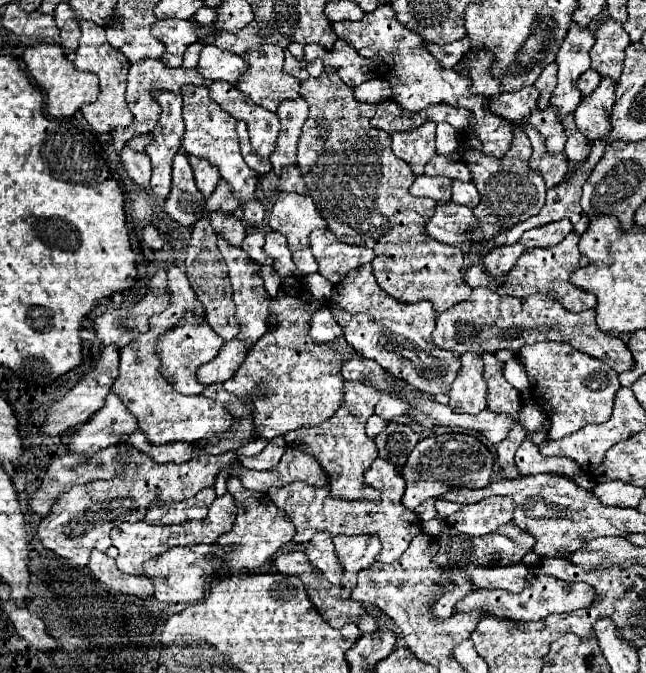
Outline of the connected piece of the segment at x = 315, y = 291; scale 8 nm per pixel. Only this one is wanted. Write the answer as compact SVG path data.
M313 274L313 276L307 276L307 290L309 290L319 302L327 302L327 298L331 296L333 284L329 284L329 280L321 278L319 274Z

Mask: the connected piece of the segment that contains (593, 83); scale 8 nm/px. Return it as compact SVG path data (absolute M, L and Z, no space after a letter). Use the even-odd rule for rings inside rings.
M587 70L585 74L579 76L579 80L577 80L577 88L581 90L583 96L587 96L587 94L591 94L591 90L597 88L599 80L601 80L601 76L599 76L595 70Z

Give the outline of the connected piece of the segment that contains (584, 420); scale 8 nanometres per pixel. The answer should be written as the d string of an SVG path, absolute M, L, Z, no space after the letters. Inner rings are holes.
M537 342L533 346L523 346L517 356L527 370L533 402L543 408L551 422L551 440L565 438L585 424L607 422L611 418L613 398L621 384L619 374L605 362L599 362L599 358L575 350L567 342Z

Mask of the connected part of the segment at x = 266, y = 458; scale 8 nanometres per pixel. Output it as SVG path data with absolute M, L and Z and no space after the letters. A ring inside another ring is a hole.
M277 436L277 438L269 440L267 448L261 454L257 454L253 458L239 456L239 462L241 462L243 468L263 468L263 470L267 470L267 468L273 468L281 460L285 448L287 448L287 444L285 444L283 436Z

